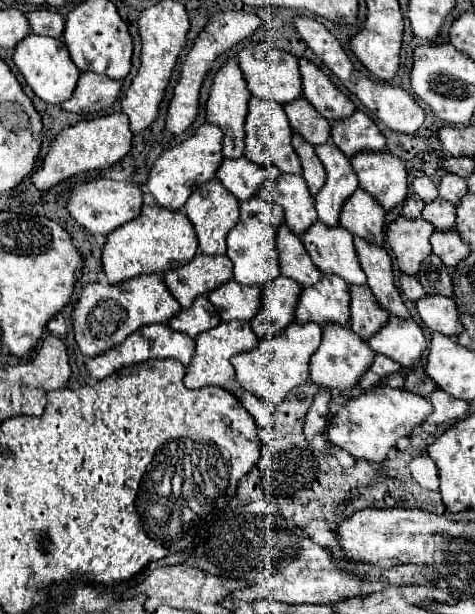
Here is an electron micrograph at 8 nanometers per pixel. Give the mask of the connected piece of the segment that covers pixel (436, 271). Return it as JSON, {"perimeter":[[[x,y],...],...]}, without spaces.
{"perimeter":[[[430,254],[422,262],[420,272],[418,272],[418,280],[424,286],[426,294],[440,294],[440,296],[448,296],[448,298],[454,296],[450,272],[436,254]]]}

